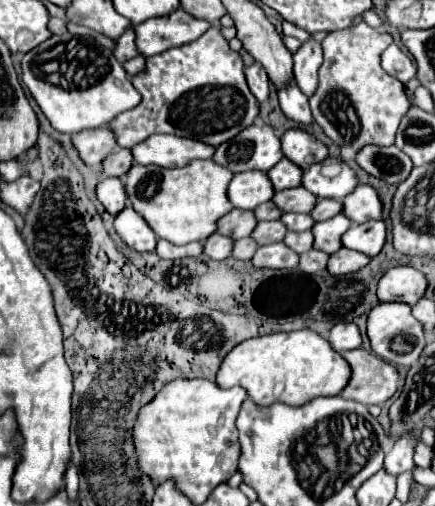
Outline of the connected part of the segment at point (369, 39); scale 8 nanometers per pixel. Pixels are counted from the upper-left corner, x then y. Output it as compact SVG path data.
M365 22L355 28L329 32L321 42L325 60L319 68L319 86L309 98L309 106L313 122L337 146L351 146L357 152L365 144L393 144L397 126L405 116L409 102L405 86L381 68L381 54L391 42L391 34L375 30Z

